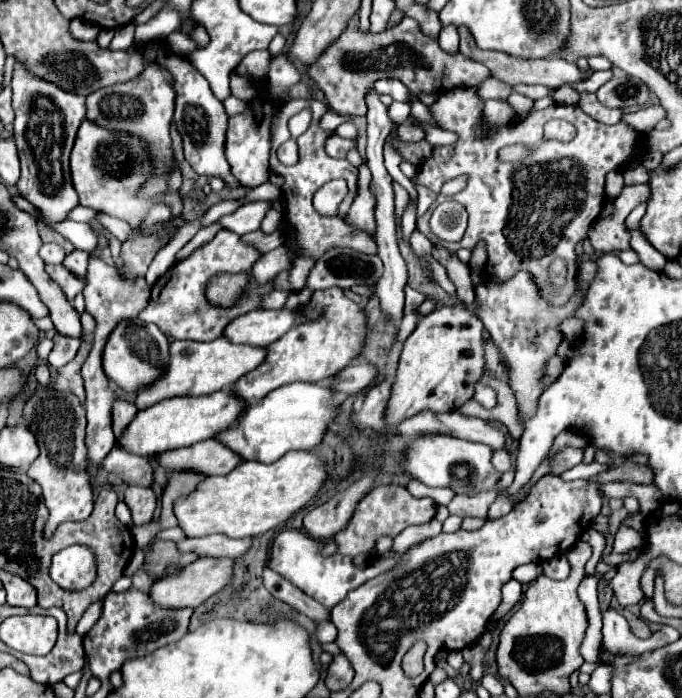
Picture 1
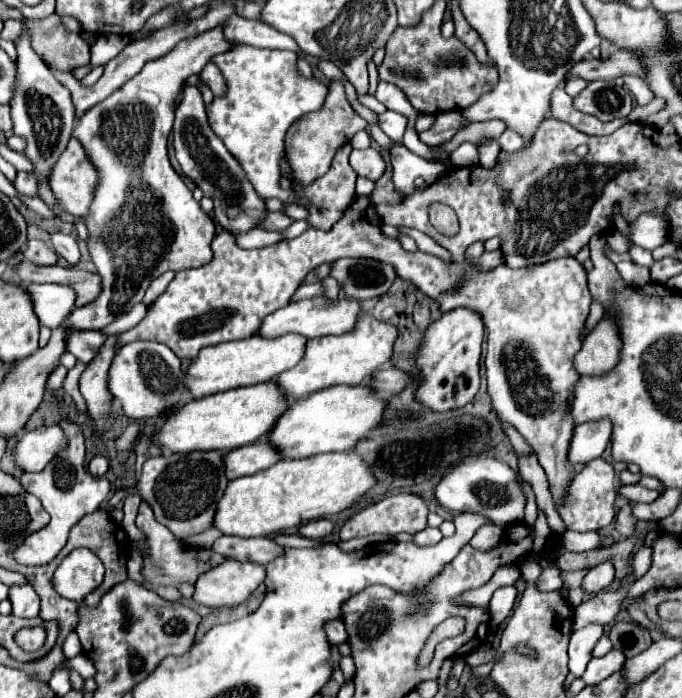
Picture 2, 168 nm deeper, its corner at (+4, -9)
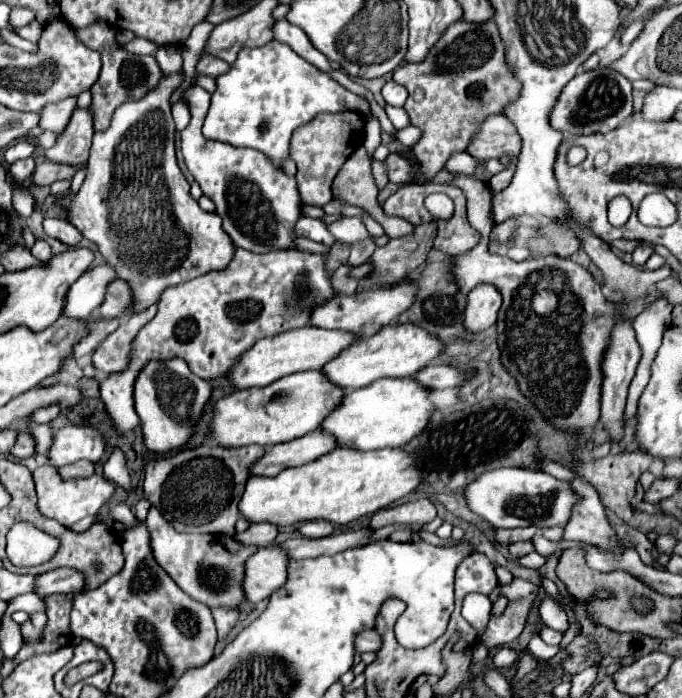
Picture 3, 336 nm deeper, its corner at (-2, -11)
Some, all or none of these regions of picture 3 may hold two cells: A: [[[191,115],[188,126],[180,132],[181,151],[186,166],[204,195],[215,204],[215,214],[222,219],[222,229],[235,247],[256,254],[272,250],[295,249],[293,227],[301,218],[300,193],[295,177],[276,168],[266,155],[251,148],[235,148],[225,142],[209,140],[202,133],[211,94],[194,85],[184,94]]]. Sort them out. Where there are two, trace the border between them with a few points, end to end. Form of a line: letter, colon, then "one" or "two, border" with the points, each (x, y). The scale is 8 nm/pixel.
A: one

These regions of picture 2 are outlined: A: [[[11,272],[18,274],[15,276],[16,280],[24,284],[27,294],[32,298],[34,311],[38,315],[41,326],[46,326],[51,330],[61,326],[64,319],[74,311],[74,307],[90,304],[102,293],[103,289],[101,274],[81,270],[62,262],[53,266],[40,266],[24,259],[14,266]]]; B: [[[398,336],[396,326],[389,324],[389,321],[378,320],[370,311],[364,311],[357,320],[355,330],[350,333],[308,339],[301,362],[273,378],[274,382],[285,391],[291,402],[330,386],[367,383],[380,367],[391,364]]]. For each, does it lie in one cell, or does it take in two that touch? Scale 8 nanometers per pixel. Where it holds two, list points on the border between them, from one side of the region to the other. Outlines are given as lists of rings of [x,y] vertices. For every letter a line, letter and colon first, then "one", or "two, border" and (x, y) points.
A: two, border (24, 284), (30, 282), (51, 282), (69, 285), (76, 294), (75, 306)
B: one

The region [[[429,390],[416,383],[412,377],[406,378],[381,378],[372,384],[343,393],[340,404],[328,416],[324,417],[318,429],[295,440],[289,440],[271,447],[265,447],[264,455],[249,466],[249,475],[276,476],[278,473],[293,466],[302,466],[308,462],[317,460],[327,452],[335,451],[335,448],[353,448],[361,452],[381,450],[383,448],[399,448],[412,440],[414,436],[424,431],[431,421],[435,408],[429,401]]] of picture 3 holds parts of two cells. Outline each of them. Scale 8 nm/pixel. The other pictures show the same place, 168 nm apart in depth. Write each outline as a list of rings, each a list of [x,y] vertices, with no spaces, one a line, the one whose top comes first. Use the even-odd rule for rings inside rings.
[[[412,377],[381,378],[372,384],[343,393],[340,404],[324,417],[318,430],[335,438],[337,448],[361,452],[399,448],[424,431],[435,408],[429,401],[429,390]]]
[[[316,429],[295,440],[265,447],[264,455],[249,466],[249,475],[276,476],[287,468],[313,462],[336,447],[335,438]]]

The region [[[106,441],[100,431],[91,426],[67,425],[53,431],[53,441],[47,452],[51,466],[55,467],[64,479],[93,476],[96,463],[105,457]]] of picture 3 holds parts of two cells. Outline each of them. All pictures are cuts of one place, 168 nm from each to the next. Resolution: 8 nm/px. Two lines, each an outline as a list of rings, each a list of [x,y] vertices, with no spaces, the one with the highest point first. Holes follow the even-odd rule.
[[[63,426],[53,431],[53,441],[47,452],[48,460],[56,470],[84,459],[98,463],[106,456],[105,444],[100,431],[91,426]]]
[[[79,460],[73,464],[67,464],[67,466],[58,468],[56,471],[59,472],[64,479],[70,478],[86,478],[93,476],[96,470],[96,463],[91,460]]]

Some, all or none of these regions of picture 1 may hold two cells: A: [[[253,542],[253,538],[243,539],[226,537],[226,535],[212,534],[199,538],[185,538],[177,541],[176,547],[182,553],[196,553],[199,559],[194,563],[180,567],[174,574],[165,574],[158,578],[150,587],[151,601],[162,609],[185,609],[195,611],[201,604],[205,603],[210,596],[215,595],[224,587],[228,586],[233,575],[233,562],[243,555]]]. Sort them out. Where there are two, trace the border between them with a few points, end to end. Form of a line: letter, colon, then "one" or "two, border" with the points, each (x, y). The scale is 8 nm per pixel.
A: two, border (199, 557), (228, 557), (233, 561)

